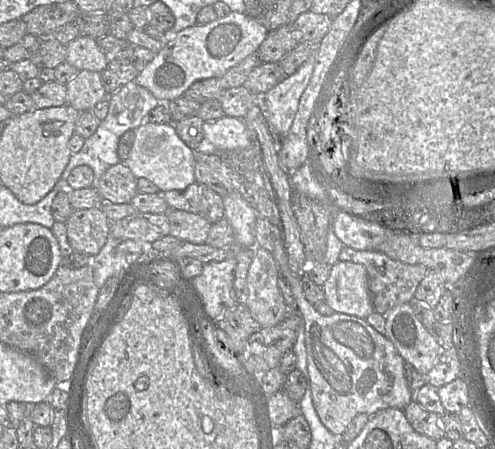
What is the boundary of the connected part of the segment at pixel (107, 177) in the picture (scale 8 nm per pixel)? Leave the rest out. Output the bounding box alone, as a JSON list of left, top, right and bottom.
[92,162,138,204]

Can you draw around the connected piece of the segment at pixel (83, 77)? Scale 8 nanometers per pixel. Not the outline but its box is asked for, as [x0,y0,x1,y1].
[66,71,107,112]

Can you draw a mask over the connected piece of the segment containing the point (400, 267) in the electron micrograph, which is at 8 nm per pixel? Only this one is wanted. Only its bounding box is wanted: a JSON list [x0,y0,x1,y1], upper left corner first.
[339,246,428,315]

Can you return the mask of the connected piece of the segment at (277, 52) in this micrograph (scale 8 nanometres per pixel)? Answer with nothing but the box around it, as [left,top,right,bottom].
[257,25,298,63]

